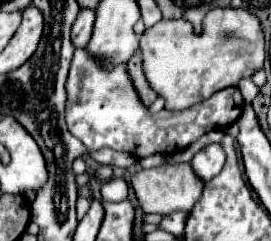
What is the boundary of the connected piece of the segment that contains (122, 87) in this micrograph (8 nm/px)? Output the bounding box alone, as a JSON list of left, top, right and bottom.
[66,47,244,159]

